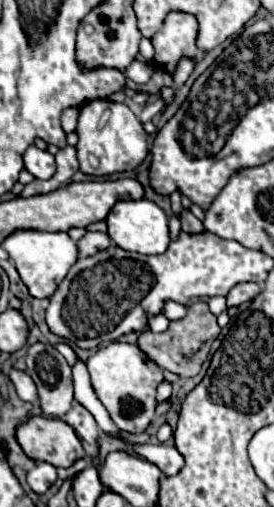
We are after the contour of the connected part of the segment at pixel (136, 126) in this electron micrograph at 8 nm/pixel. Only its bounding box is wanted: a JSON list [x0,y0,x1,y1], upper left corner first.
[78,99,148,175]

